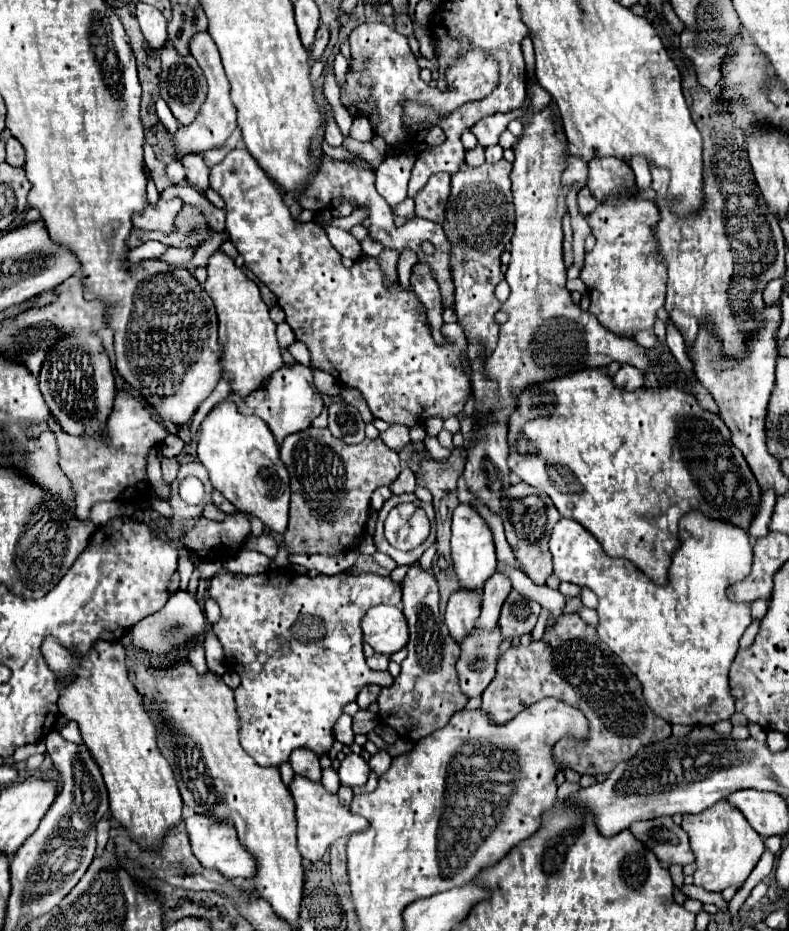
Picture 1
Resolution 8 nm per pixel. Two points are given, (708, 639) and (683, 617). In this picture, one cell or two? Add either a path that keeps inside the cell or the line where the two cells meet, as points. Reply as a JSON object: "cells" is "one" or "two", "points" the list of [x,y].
{"cells":"one","points":[[694,629]]}

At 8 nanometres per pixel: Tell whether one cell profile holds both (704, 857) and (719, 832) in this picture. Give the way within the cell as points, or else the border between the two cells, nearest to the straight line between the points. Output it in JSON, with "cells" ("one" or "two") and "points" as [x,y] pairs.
{"cells":"one","points":[[707,847]]}

